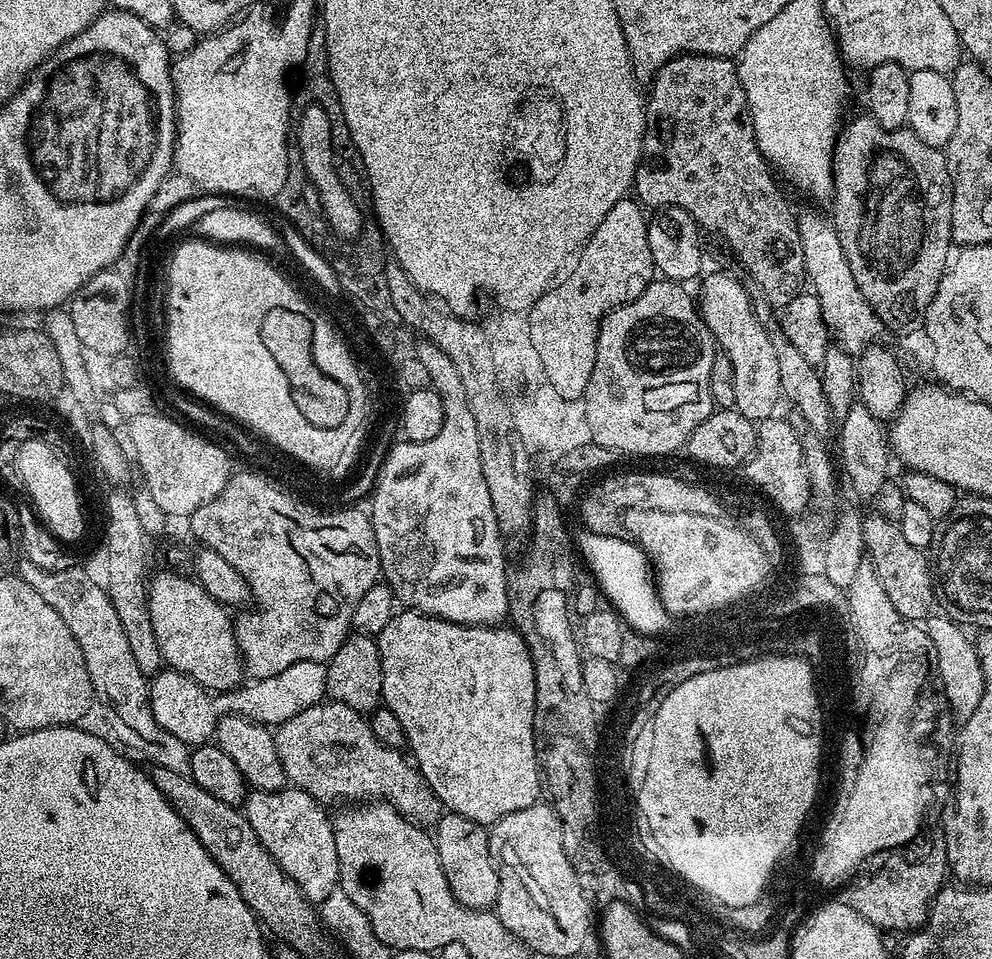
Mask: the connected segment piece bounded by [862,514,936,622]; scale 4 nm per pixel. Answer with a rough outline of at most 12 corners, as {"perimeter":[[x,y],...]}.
{"perimeter":[[865,515],[864,551],[894,610],[933,615],[934,568],[899,523]]}

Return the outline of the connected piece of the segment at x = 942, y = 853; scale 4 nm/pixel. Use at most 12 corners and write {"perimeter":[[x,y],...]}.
{"perimeter":[[948,849],[889,860],[846,902],[885,933],[928,923],[950,872]]}

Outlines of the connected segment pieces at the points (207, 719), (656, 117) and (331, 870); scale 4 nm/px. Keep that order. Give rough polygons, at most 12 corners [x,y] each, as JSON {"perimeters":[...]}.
{"perimeters":[[[323,661],[212,693],[169,668],[155,721],[189,746],[222,717],[279,726],[327,695]],[[736,64],[654,73],[639,203],[686,210],[773,306],[806,280]],[[249,791],[244,817],[313,905],[337,891],[325,805]]]}

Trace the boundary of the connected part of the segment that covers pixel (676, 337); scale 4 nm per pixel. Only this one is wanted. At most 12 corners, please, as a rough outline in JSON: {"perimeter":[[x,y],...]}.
{"perimeter":[[683,283],[600,324],[597,449],[668,456],[714,411],[718,351]]}

